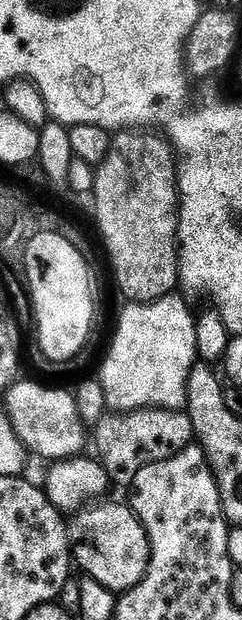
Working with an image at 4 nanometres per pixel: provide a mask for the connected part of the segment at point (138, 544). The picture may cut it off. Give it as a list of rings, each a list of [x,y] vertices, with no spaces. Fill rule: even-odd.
[[[104,502],[101,506],[89,505],[81,508],[67,519],[68,541],[70,554],[77,567],[81,566],[83,573],[102,584],[113,592],[123,592],[134,588],[144,578],[148,570],[148,562],[152,559],[152,549],[148,543],[148,533],[133,512],[131,505],[120,502]]]

